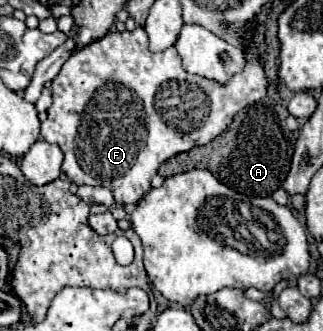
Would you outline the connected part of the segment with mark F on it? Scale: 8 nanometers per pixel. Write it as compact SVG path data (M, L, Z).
M143 27L135 31L109 31L105 37L77 49L59 75L51 81L53 105L47 109L49 117L41 123L41 135L47 143L59 145L65 155L63 173L71 183L107 187L113 191L115 205L125 207L137 203L149 189L157 169L167 159L191 151L193 147L211 143L233 121L233 117L251 103L267 97L269 81L259 63L257 47L245 57L245 69L233 75L225 85L189 75L181 67L181 57L175 47L153 53L147 47L147 33Z

